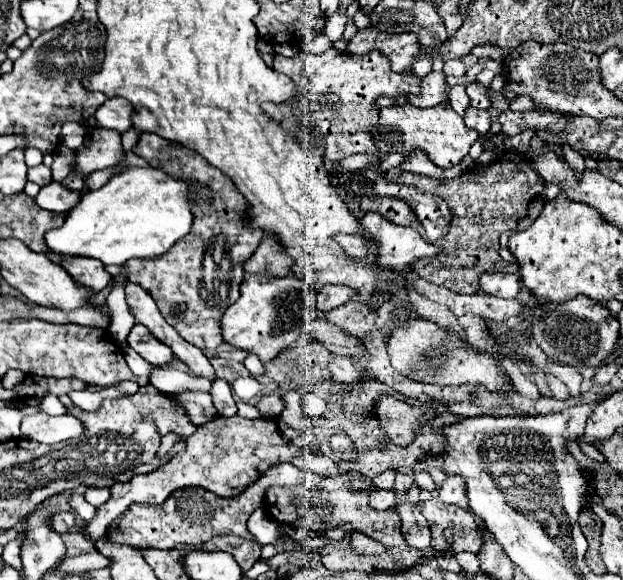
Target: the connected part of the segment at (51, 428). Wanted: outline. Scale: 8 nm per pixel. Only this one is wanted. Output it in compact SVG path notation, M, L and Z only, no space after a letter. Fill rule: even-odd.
M40 412L36 416L24 418L20 430L22 430L22 438L32 438L44 444L55 444L84 436L84 424L72 414L50 416Z

